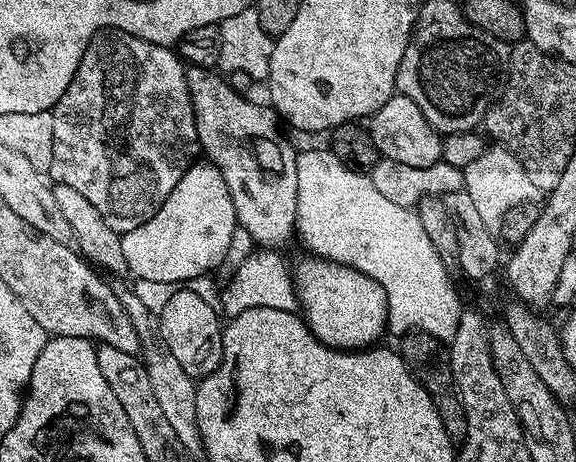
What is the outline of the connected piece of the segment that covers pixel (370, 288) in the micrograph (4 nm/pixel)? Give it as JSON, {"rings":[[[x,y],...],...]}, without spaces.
{"rings":[[[306,257],[302,267],[293,268],[292,286],[298,292],[298,307],[306,320],[306,326],[319,341],[338,351],[357,351],[377,344],[383,334],[387,334],[386,326],[386,294],[376,281],[364,273],[351,267],[331,263],[325,257]]]}

